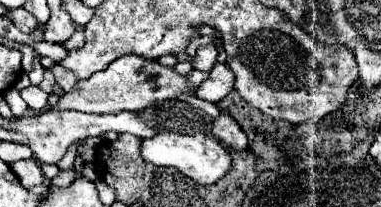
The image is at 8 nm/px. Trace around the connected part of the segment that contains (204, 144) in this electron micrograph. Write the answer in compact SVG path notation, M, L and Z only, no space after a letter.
M166 103L166 107L150 107L150 111L140 113L146 125L154 127L158 135L142 141L142 157L160 167L176 167L180 173L188 175L200 185L212 185L230 171L232 157L218 143L212 141L212 117L188 103Z

